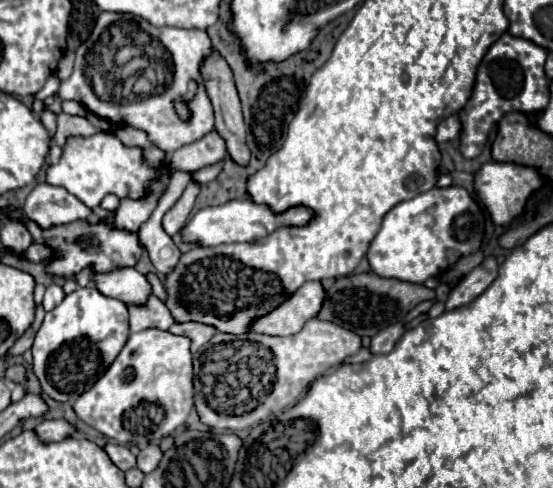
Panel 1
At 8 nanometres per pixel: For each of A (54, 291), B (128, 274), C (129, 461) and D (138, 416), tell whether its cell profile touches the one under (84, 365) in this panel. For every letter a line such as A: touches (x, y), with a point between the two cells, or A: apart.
A: touches (56, 304)
B: touches (108, 296)
C: apart
D: touches (104, 372)

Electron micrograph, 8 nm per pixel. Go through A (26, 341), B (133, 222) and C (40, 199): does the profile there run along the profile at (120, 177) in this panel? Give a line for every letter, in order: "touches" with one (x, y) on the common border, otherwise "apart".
A: apart
B: touches (134, 198)
C: touches (69, 192)

